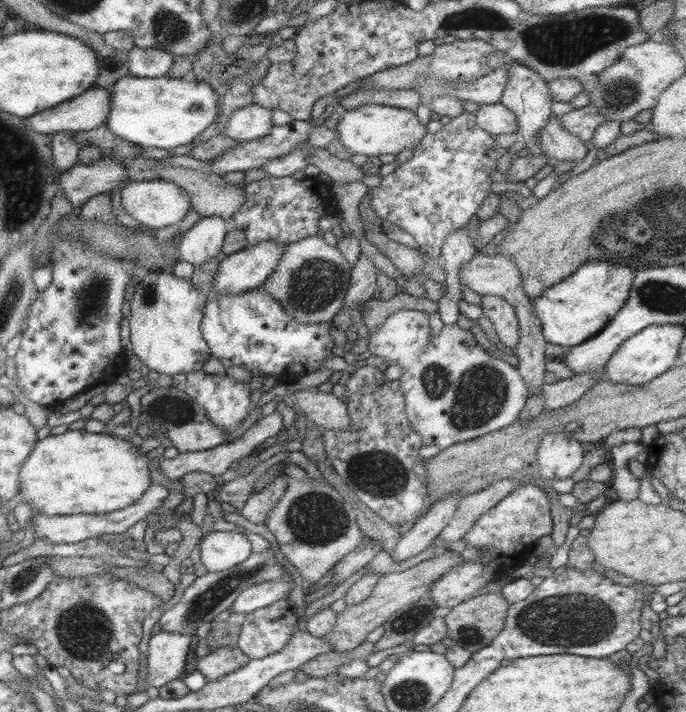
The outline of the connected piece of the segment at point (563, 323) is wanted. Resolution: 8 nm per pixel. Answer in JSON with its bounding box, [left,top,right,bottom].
[532,260,636,347]

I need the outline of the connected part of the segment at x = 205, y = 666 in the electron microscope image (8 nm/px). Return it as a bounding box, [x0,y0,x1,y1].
[197,646,248,682]

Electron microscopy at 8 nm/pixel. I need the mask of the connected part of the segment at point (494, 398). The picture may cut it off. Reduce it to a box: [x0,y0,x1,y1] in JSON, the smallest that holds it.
[369,309,530,448]

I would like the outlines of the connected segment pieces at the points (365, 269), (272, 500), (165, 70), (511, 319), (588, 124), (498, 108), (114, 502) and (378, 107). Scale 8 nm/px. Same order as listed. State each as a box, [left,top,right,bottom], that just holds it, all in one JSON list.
[[343,252,377,308],[241,474,288,524],[129,48,174,78],[481,294,520,348],[559,104,606,141],[475,103,517,135],[19,429,152,516],[335,104,427,157]]

